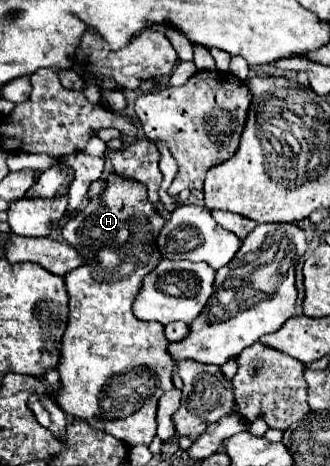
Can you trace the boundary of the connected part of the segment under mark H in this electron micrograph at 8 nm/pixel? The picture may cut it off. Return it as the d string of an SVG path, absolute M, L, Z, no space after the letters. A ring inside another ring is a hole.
M111 173L101 197L89 201L83 211L73 213L63 227L63 239L77 249L83 257L83 265L65 275L69 323L63 335L63 363L57 369L63 391L57 393L55 399L65 413L83 417L91 427L125 441L129 447L151 445L157 429L157 401L163 393L173 389L171 377L177 365L167 349L171 341L165 337L163 325L155 321L141 321L133 315L133 301L143 287L143 279L153 273L161 261L157 235L163 225L165 219L147 199L145 185Z

